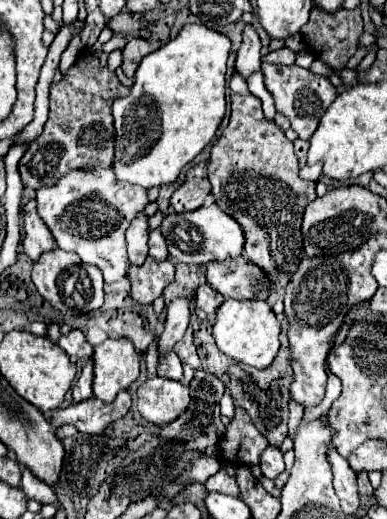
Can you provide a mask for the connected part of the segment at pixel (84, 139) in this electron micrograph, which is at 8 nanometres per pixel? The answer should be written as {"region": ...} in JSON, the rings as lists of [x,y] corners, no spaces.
{"region":[[[80,52],[64,78],[50,86],[50,116],[44,132],[28,144],[20,160],[20,176],[24,186],[42,188],[56,182],[58,172],[74,168],[90,168],[96,164],[112,164],[114,158],[114,126],[112,102],[130,90],[120,84],[116,74],[100,66],[92,52]]]}

